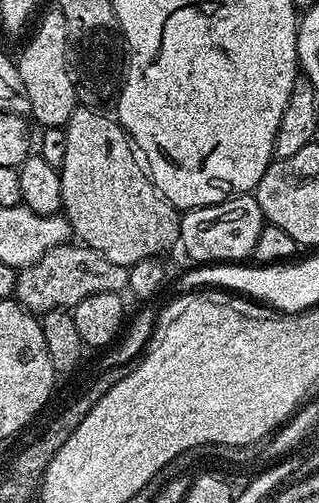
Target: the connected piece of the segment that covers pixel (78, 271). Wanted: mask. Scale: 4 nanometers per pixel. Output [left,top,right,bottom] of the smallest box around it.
[16,246,129,316]

